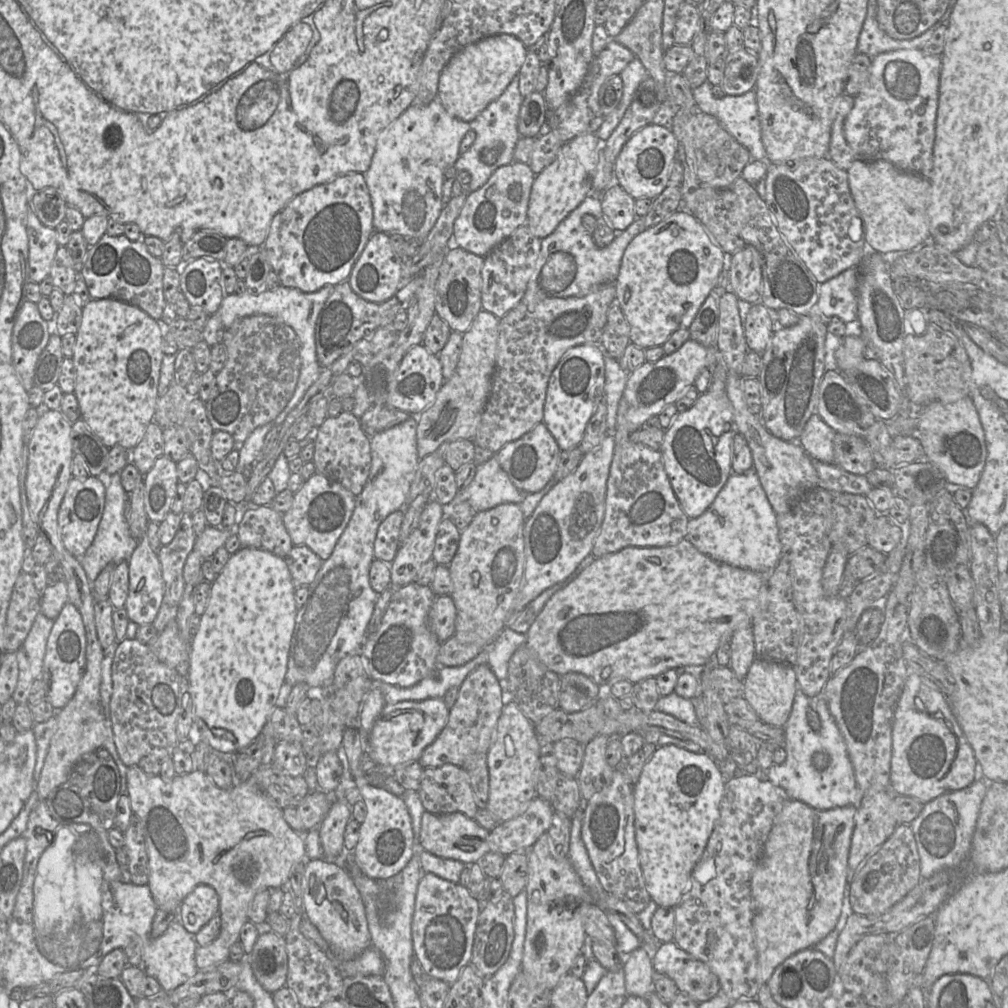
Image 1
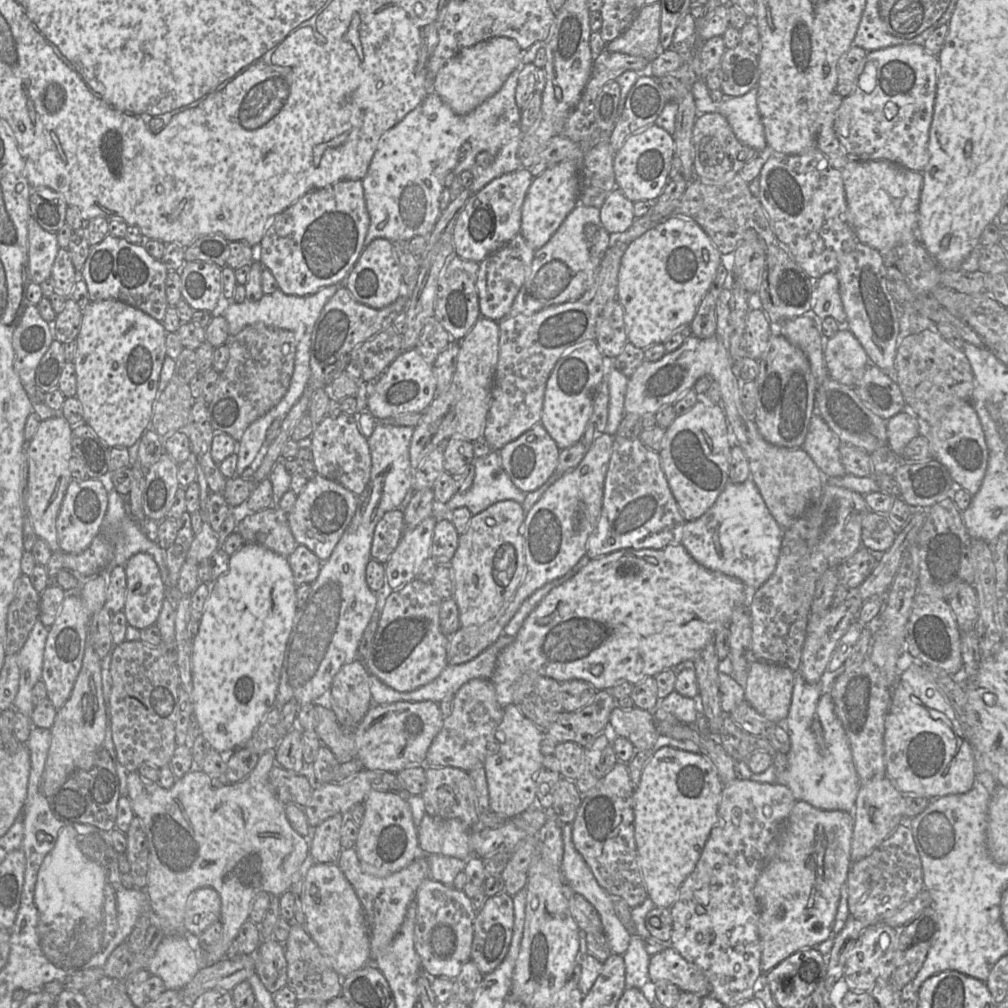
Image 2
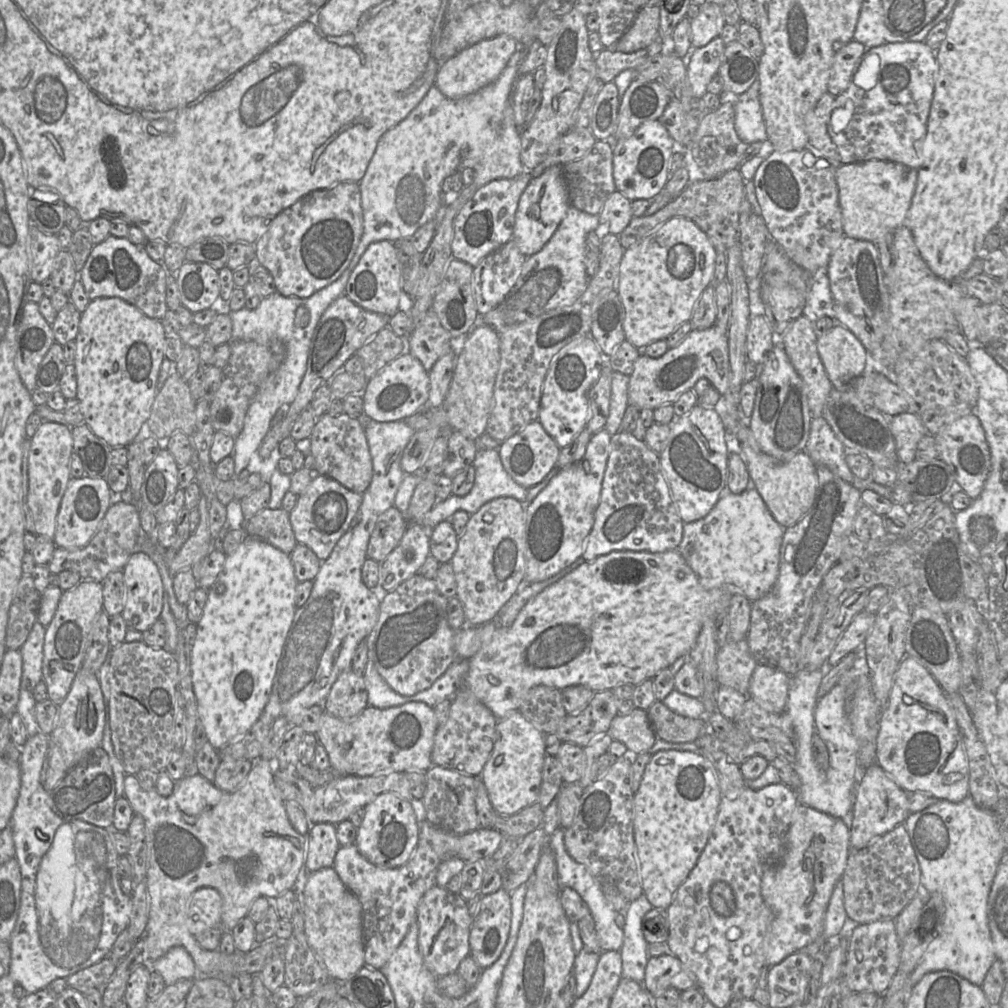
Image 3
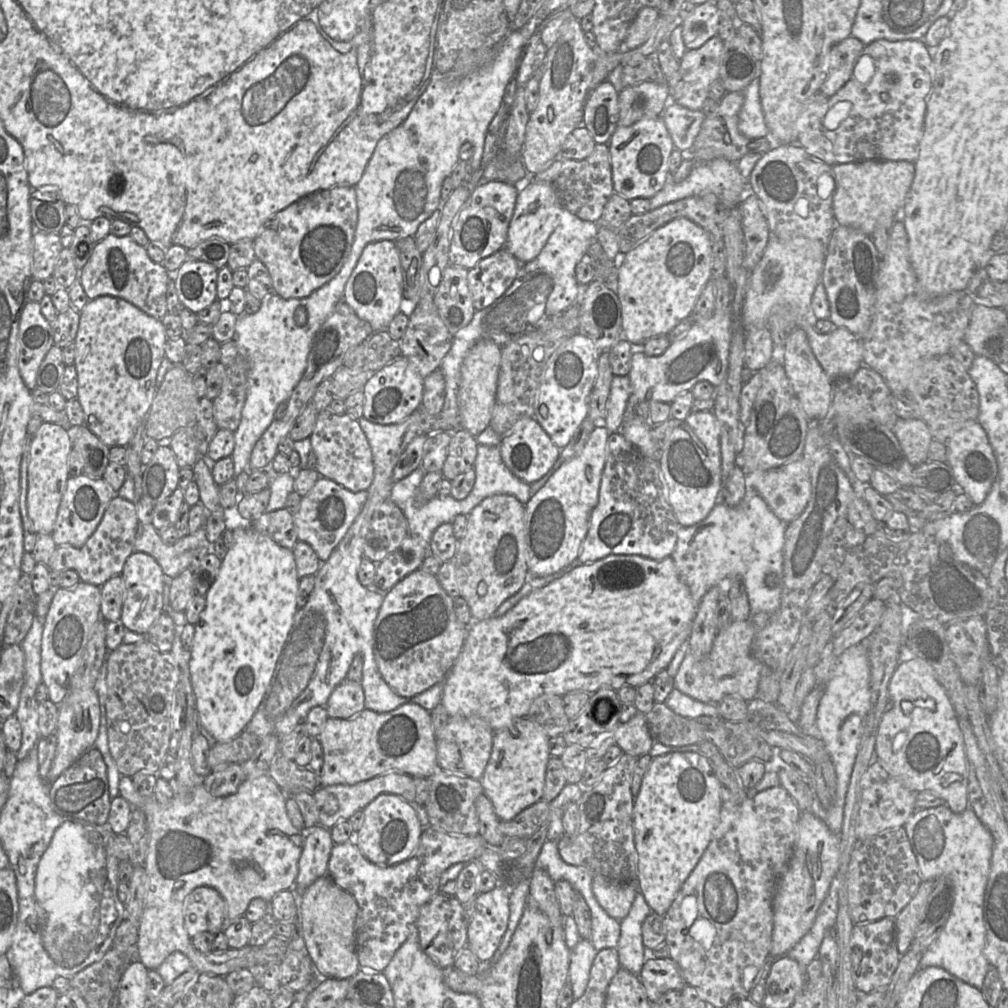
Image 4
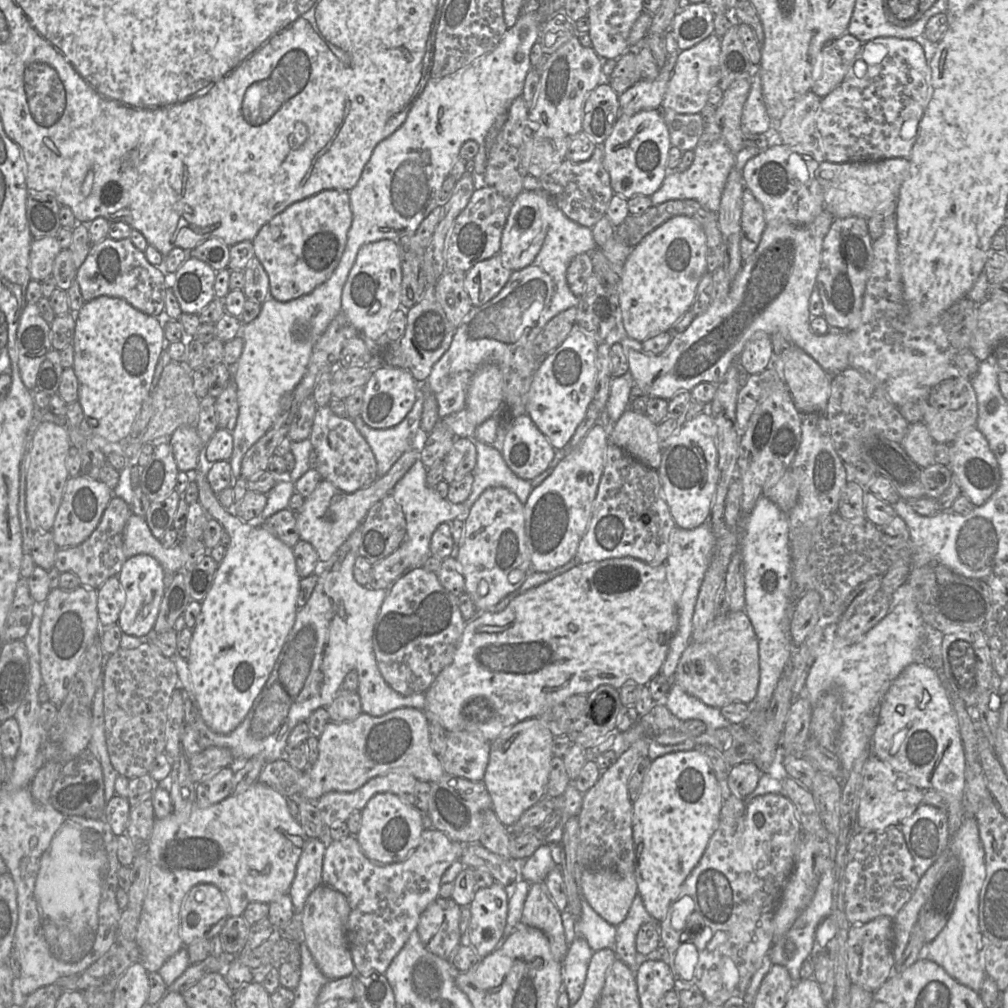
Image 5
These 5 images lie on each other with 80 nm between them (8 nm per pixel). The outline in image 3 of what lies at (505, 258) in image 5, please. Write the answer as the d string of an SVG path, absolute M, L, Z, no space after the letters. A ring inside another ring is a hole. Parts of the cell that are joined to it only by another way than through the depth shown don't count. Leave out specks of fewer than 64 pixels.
M553 165L533 177L519 199L512 240L527 257L546 245L571 206L562 166Z

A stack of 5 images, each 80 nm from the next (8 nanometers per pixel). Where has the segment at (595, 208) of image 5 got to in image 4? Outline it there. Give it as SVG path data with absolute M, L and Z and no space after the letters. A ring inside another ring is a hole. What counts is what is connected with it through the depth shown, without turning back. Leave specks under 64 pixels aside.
M596 143L592 154L583 160L555 159L542 171L532 175L534 177L534 181L544 181L550 183L557 191L562 206L584 221L600 223L604 207L612 194L614 194L608 143Z

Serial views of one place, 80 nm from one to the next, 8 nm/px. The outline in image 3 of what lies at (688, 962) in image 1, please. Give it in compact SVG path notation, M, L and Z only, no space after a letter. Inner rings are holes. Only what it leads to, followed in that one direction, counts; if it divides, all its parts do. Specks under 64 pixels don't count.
M672 954L649 958L642 985L652 998L660 997L668 988L680 992L698 988L695 976Z

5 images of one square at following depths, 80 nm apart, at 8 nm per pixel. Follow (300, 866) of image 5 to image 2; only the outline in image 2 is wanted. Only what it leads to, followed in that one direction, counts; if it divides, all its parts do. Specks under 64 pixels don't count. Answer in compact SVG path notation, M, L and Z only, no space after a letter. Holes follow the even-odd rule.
M336 814L315 827L309 847L312 863L337 863L340 852L343 849L341 846L341 826L345 816L349 815Z

